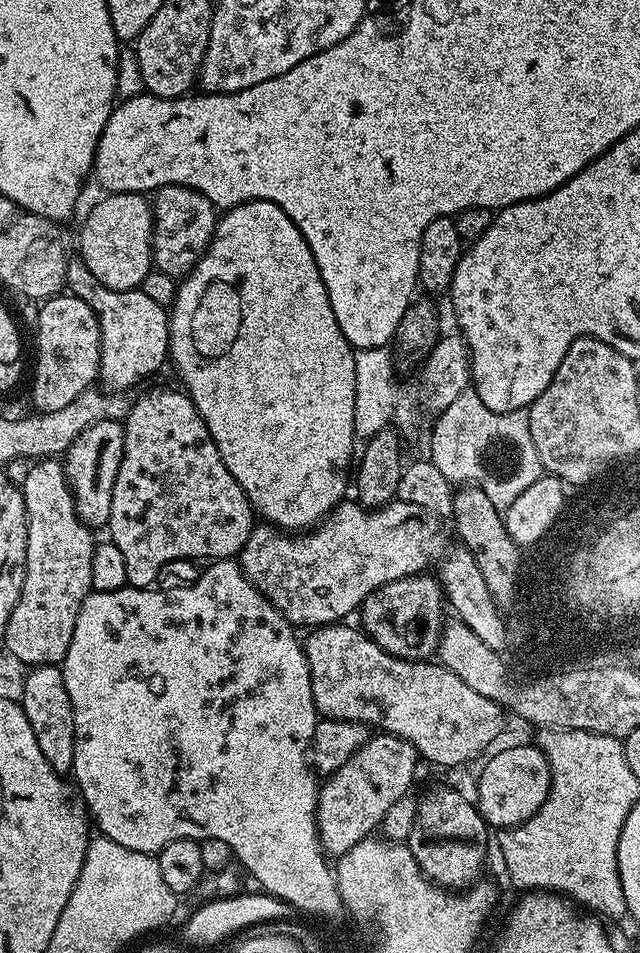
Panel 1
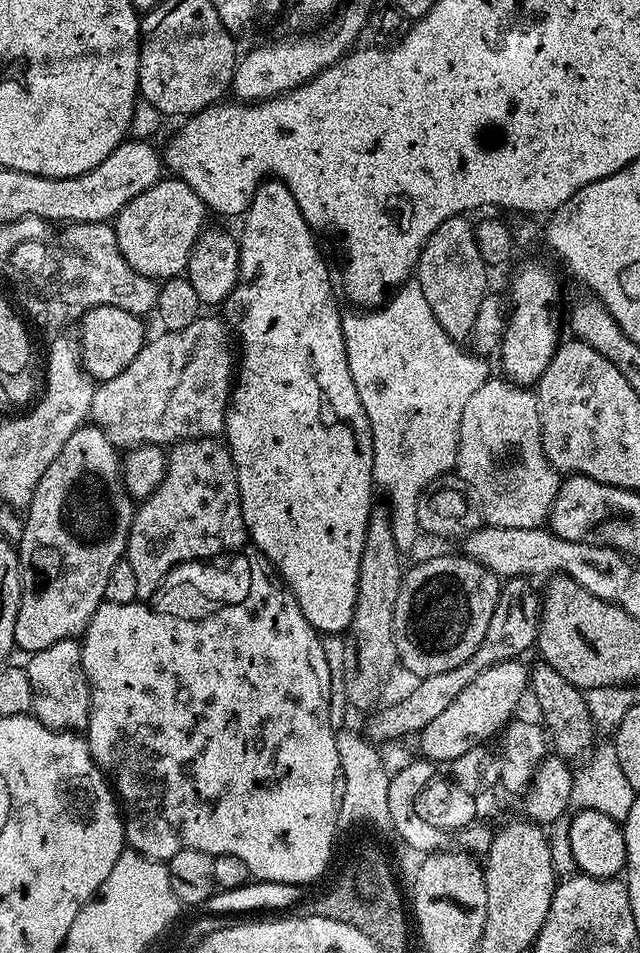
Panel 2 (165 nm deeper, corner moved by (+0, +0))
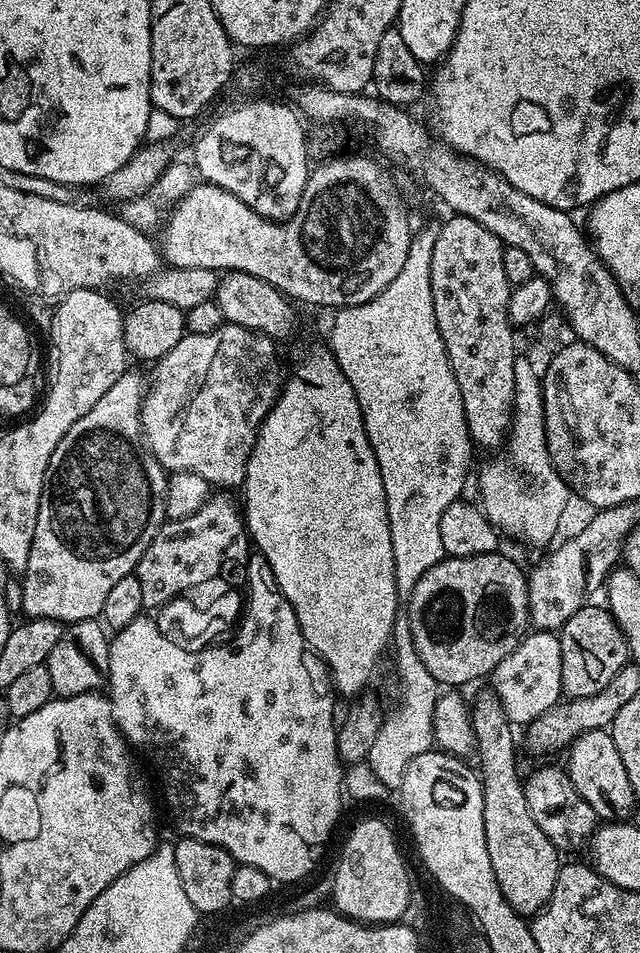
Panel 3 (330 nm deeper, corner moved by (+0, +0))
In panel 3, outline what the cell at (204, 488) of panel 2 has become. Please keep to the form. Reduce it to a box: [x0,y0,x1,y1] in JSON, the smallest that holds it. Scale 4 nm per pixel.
[134,495,250,610]

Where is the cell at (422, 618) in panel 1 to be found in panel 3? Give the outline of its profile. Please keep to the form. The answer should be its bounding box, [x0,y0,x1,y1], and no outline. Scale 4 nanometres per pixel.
[406,550,530,686]

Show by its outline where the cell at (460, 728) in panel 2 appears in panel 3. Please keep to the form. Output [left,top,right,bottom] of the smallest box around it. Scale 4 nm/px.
[491,630,562,726]

